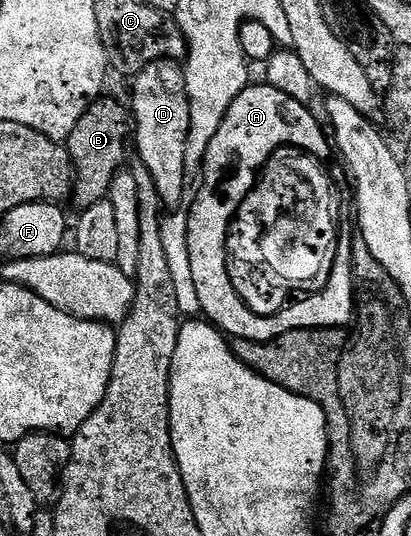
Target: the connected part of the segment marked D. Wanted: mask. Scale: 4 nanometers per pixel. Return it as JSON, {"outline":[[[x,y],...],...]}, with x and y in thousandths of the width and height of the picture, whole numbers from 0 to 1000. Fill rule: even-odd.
{"outline":[[[394,112],[365,118],[328,138],[316,211],[326,220],[326,256],[336,299],[360,313],[384,349],[392,384],[428,386],[448,368],[448,343],[457,338],[457,285],[462,287],[462,192],[453,170],[448,131],[431,116]]]}

